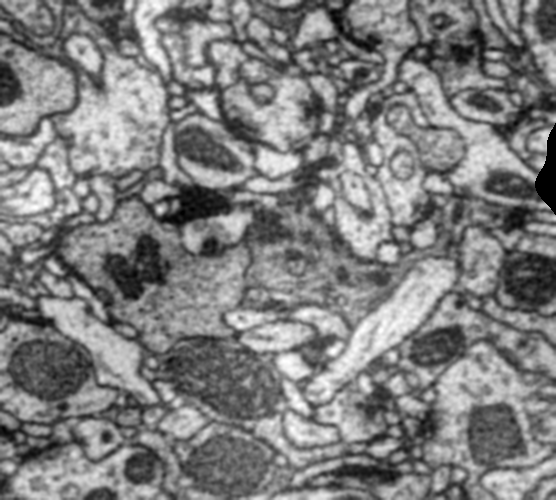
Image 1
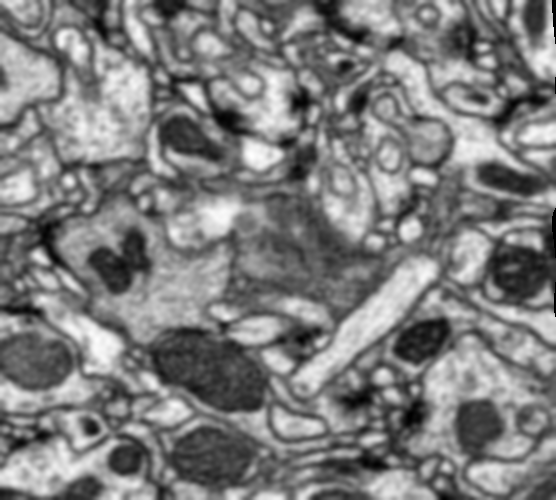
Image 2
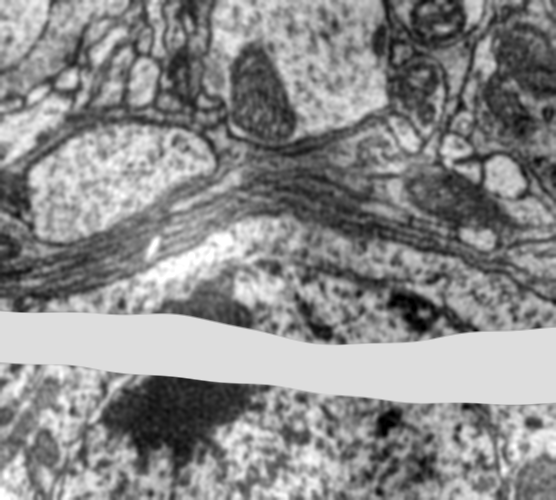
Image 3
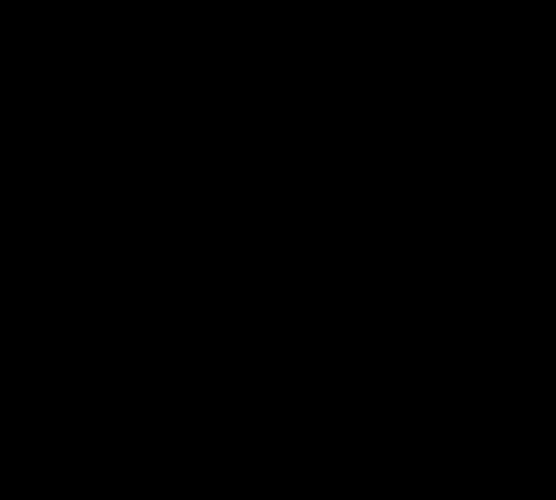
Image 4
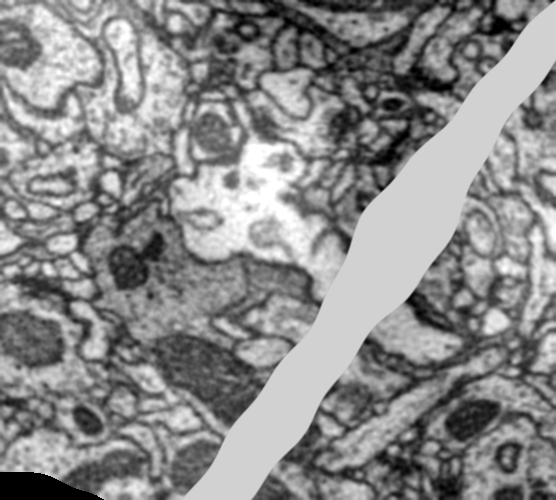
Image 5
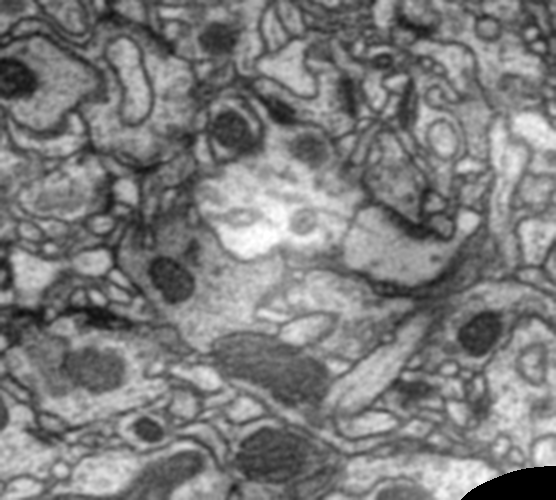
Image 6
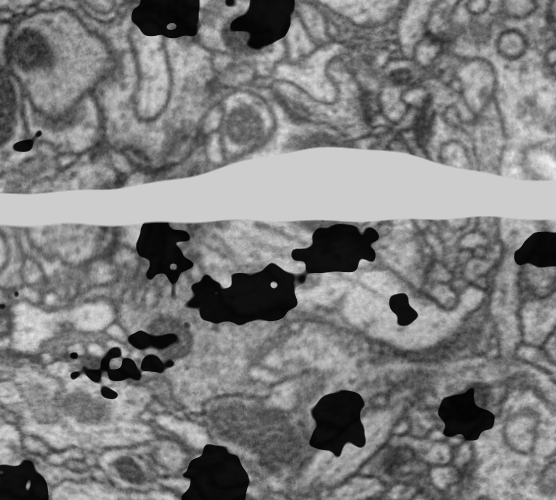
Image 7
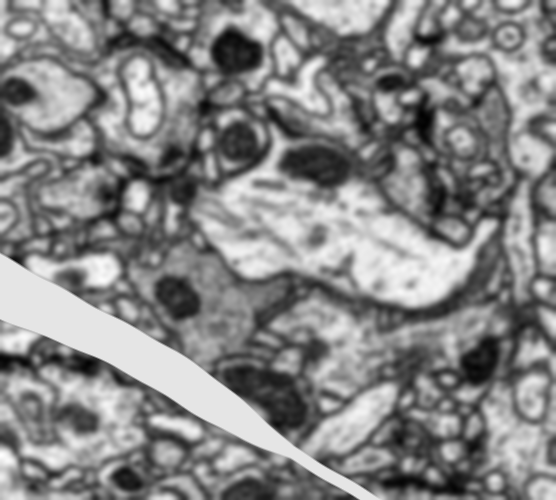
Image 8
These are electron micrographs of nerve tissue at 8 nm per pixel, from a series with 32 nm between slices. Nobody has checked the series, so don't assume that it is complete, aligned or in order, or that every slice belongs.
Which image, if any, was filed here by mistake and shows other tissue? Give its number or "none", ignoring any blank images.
3

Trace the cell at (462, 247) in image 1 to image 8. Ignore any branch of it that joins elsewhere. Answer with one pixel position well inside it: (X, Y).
(555, 240)

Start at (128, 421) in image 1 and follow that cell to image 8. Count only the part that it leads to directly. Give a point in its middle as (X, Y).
(166, 453)

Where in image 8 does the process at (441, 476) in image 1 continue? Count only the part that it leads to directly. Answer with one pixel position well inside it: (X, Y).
(494, 483)

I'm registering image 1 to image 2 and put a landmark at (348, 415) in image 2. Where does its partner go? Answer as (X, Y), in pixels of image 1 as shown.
(361, 423)

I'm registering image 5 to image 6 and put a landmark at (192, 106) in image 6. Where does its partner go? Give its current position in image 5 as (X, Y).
(180, 102)

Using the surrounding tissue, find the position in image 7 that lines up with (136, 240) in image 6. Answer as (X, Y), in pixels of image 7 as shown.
(138, 294)

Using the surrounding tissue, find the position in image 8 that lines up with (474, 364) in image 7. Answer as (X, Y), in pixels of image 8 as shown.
(486, 311)

